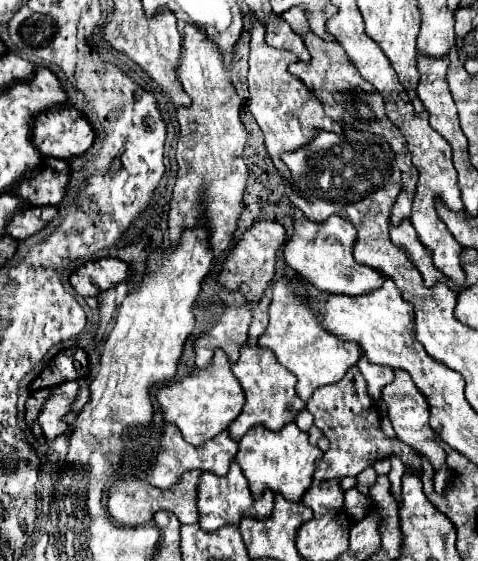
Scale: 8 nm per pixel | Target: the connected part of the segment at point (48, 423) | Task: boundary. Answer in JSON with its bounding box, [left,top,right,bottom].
[38,380,80,440]

